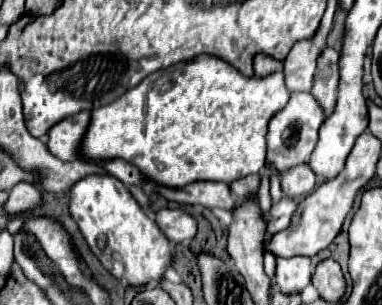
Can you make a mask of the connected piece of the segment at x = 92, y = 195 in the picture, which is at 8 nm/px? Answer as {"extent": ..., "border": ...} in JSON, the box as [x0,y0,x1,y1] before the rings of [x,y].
{"extent":[67,174,171,286],"border":[[[89,174],[75,182],[67,194],[71,218],[77,222],[91,252],[113,276],[131,286],[163,278],[165,266],[171,264],[169,240],[163,238],[155,220],[145,214],[121,180],[109,174]]]}

